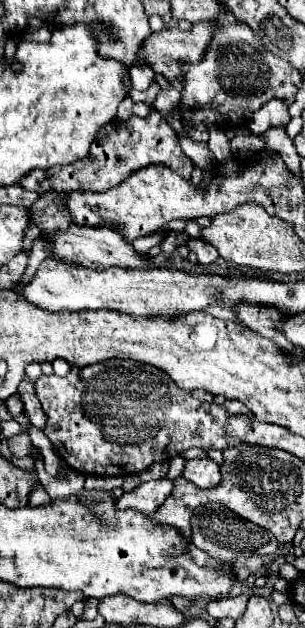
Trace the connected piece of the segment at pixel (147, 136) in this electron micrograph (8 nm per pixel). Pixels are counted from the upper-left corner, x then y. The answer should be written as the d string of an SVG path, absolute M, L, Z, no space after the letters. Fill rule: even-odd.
M150 111L146 119L142 117L130 117L128 121L112 121L110 125L102 127L98 131L98 137L94 139L90 147L90 157L76 161L66 167L50 169L50 171L40 171L34 169L26 177L22 177L20 185L28 191L36 191L38 195L58 189L58 191L106 191L118 183L122 183L134 169L152 165L152 163L162 163L182 175L184 179L190 179L190 173L194 169L194 163L190 157L186 157L178 145L178 137L174 137L174 129L162 121L162 115L158 111Z

